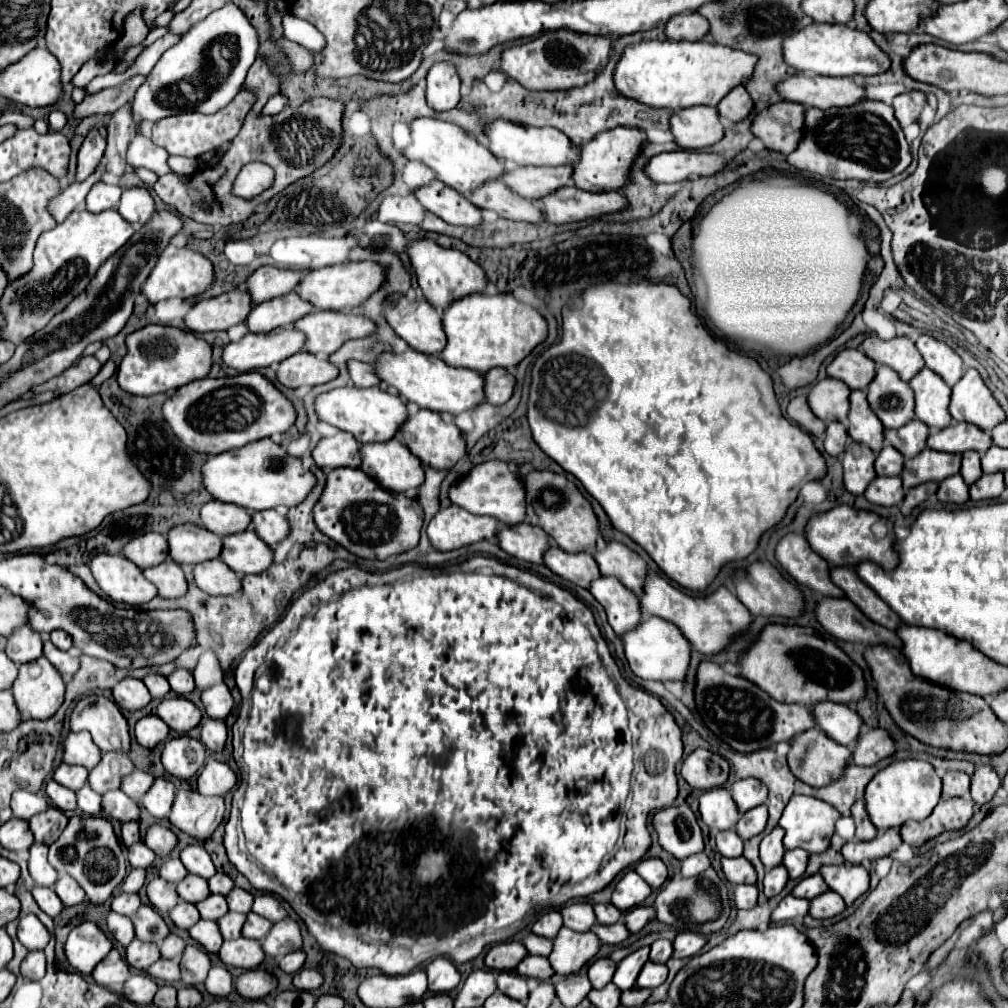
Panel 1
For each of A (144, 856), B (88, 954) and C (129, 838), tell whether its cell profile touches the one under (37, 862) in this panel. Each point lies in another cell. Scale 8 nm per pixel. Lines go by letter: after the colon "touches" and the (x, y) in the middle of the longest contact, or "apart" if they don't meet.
A: apart
B: apart
C: apart

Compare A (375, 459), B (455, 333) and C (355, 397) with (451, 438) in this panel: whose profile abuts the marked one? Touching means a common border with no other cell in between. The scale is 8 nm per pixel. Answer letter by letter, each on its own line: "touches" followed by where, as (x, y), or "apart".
A: touches (410, 450)
B: apart
C: touches (400, 425)

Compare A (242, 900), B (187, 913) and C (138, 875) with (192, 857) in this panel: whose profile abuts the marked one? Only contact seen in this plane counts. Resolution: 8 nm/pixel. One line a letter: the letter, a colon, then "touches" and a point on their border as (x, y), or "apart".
A: apart
B: apart
C: apart

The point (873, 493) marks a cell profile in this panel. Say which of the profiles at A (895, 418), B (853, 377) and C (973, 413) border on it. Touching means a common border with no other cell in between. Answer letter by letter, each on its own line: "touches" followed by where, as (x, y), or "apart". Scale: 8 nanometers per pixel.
A: apart
B: apart
C: apart

